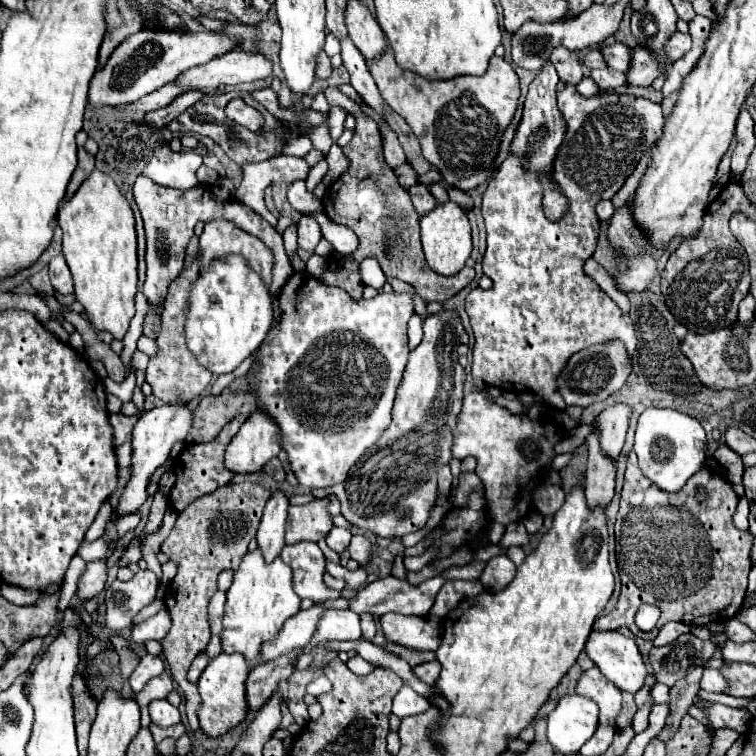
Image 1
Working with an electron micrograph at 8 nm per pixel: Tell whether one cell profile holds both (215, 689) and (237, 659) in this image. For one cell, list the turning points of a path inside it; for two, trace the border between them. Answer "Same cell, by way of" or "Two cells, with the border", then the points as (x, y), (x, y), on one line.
Same cell, by way of (223, 689)

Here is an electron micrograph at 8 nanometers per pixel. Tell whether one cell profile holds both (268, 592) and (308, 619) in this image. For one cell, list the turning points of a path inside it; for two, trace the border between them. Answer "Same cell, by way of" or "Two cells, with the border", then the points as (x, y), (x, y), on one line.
Two cells, with the border (261, 653), (262, 647), (267, 642), (270, 642), (270, 639), (274, 639), (278, 631), (282, 630), (285, 622), (295, 614), (298, 614), (300, 610)

